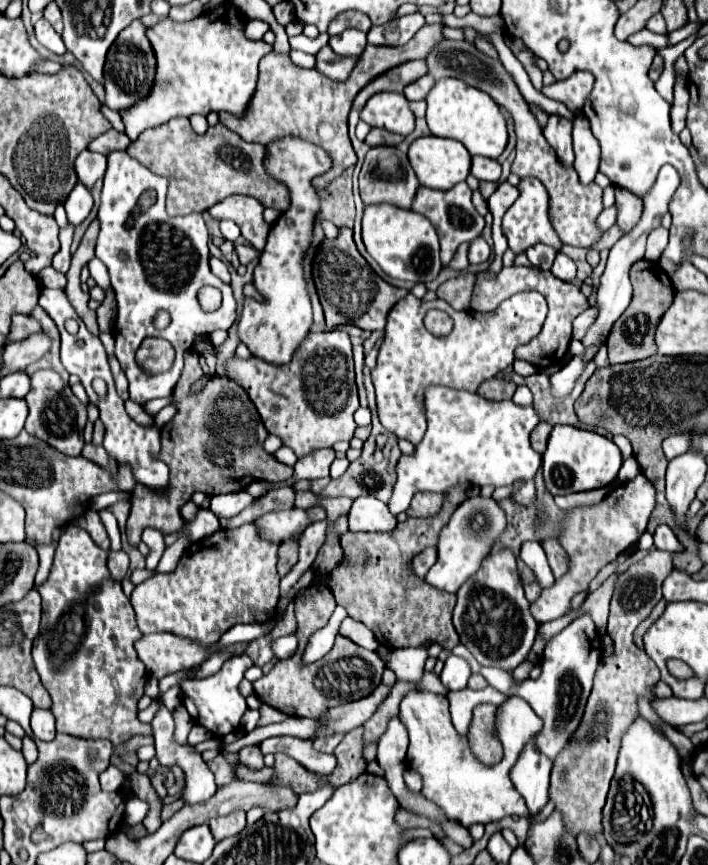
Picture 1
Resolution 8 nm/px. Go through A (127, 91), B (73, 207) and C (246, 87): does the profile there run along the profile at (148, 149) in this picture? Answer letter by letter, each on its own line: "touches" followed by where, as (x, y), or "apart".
A: apart
B: apart
C: touches (161, 125)

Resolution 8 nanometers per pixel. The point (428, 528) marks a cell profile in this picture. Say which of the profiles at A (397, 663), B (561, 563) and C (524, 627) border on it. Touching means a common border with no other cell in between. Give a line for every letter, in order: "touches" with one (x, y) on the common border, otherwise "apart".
A: touches (406, 647)
B: apart
C: touches (451, 618)

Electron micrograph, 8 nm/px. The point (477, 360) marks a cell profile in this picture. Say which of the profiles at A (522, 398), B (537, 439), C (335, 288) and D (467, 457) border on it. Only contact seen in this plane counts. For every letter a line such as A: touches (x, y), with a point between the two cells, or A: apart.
A: apart
B: apart
C: touches (392, 307)
D: touches (424, 403)

